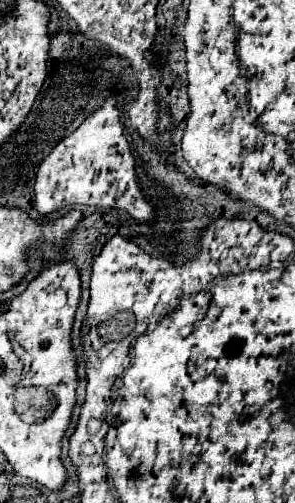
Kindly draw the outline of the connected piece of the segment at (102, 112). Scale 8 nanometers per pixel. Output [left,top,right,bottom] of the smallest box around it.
[35,98,153,222]

